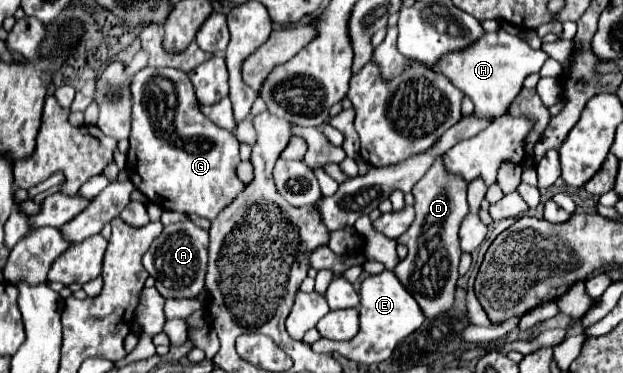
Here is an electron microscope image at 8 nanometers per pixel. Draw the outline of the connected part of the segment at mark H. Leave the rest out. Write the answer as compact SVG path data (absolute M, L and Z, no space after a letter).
M504 28L498 32L486 32L482 40L472 44L470 48L446 56L436 66L430 66L434 72L450 78L454 86L458 86L470 100L474 102L476 116L502 116L508 112L510 104L518 96L526 76L540 72L542 64L548 60L544 50L532 50L522 38L508 34Z

